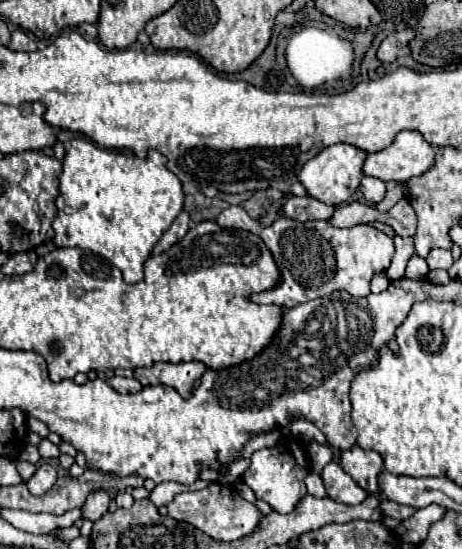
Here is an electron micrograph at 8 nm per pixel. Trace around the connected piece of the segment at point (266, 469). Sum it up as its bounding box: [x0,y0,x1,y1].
[243,440,309,514]

